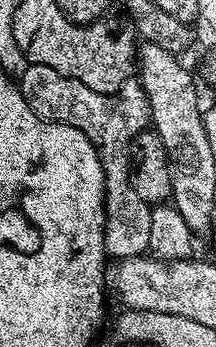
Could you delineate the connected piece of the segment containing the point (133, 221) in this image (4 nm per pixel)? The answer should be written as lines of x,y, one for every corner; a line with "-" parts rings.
28,64
23,75
17,78
21,96
25,96
25,104
37,112
46,122
69,124
85,136
97,148
97,156
105,172
105,188
107,199
103,207
107,210
103,245
114,259
137,258
149,251
149,228
152,207
133,192
133,184
129,180
131,171
131,146
142,130
151,126
151,105
145,96
143,86
137,80
121,84
114,94
93,92
93,88
85,88
81,80
73,80
69,76
61,76
54,68
45,68
45,64

